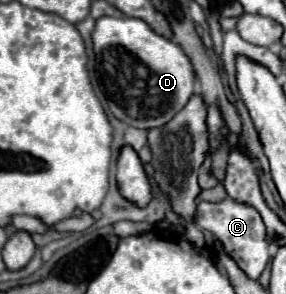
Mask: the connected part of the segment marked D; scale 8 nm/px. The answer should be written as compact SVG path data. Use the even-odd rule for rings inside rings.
M102 16L100 20L96 20L94 32L92 32L92 44L94 44L96 62L102 72L96 76L100 78L100 88L106 96L108 108L118 120L126 122L128 126L144 128L144 130L162 126L176 112L180 112L186 106L188 98L194 94L194 72L188 56L182 52L182 48L176 42L158 36L144 20Z

